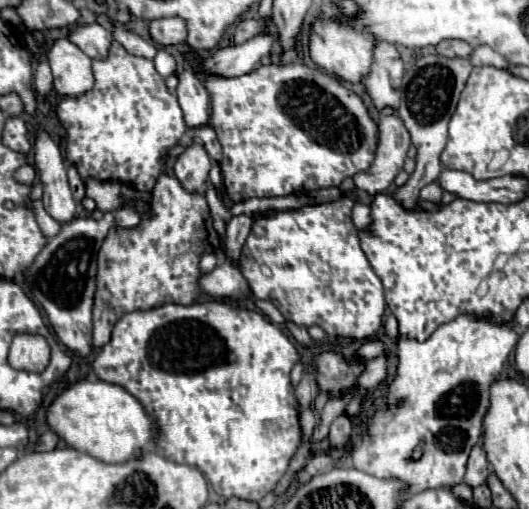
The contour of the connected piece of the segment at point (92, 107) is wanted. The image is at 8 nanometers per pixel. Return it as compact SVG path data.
M119 42L111 44L109 56L105 60L93 62L93 74L95 74L93 90L77 98L65 98L57 108L57 116L63 128L67 130L67 160L77 166L83 180L87 178L113 180L135 186L143 192L151 192L157 182L157 176L163 172L161 156L169 148L173 148L187 130L183 112L175 96L167 92L165 78L155 70L153 62L129 54Z

